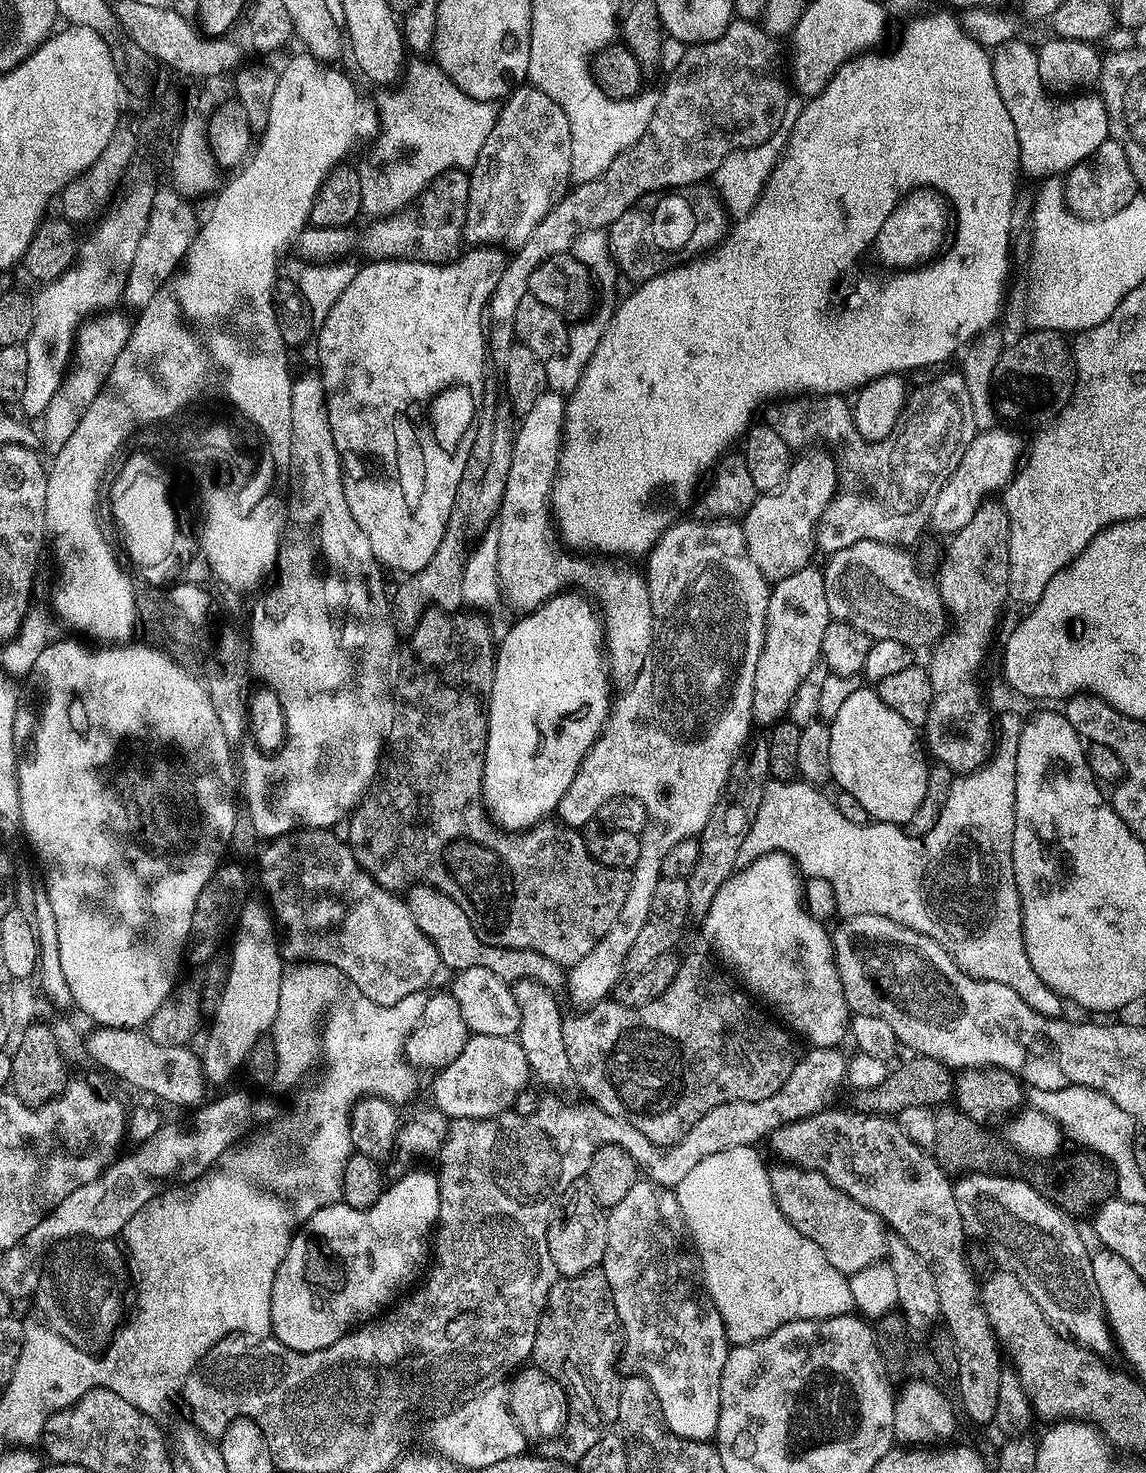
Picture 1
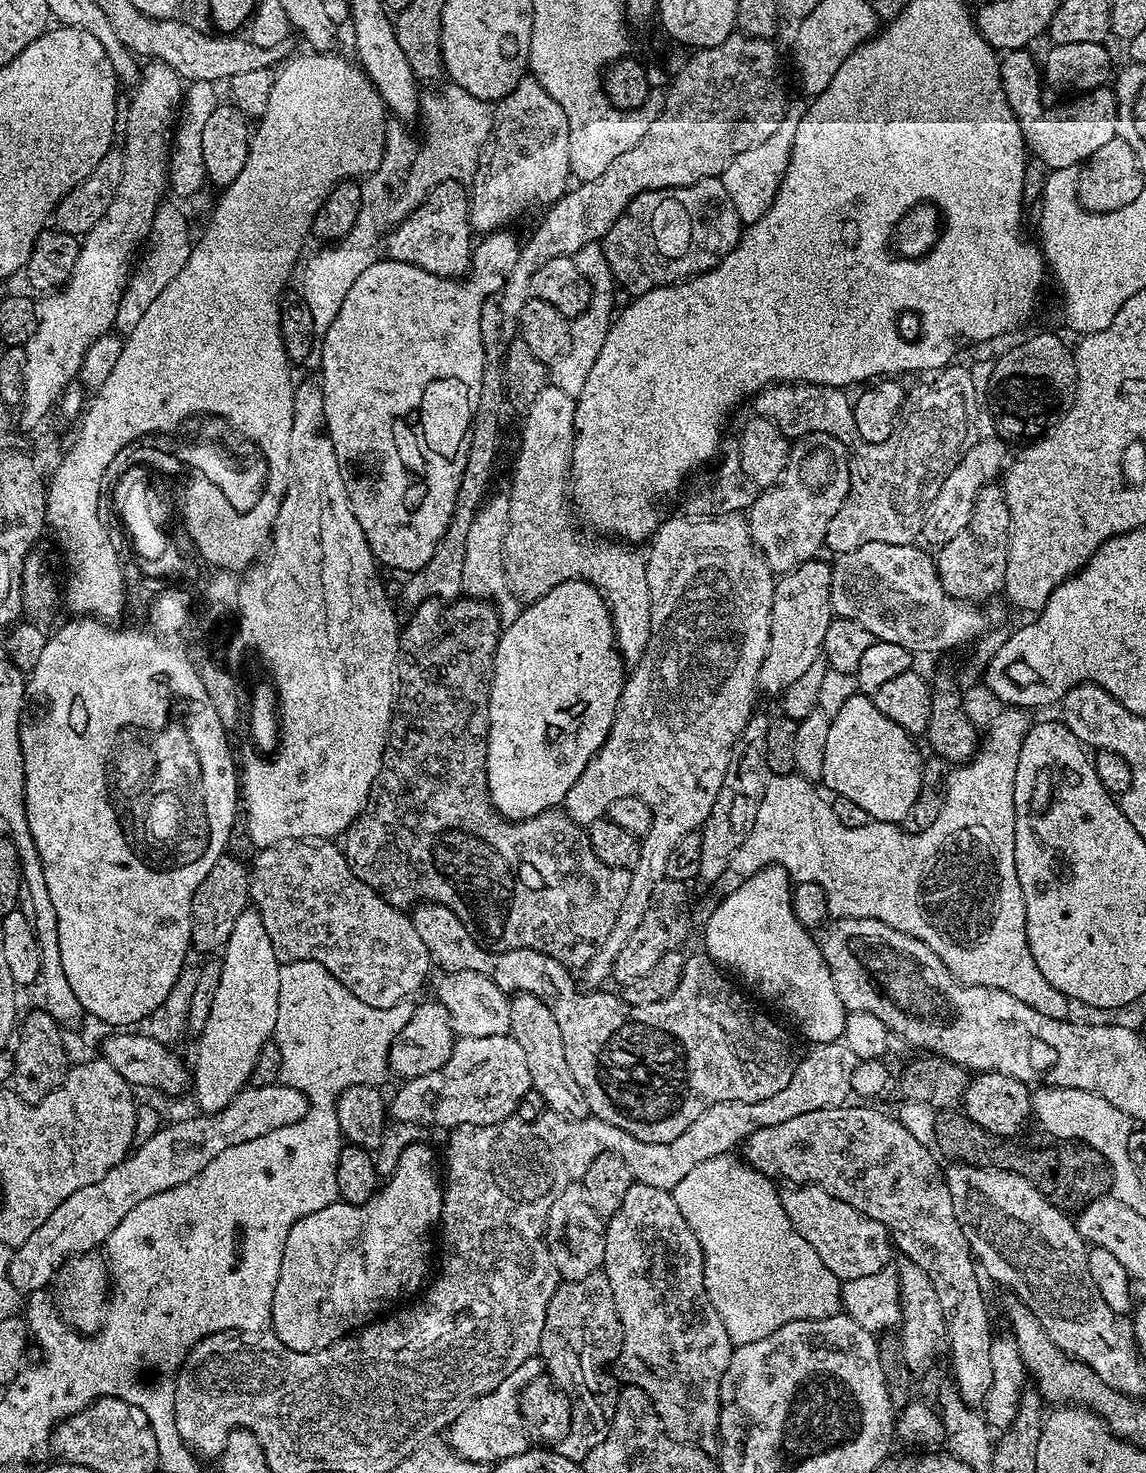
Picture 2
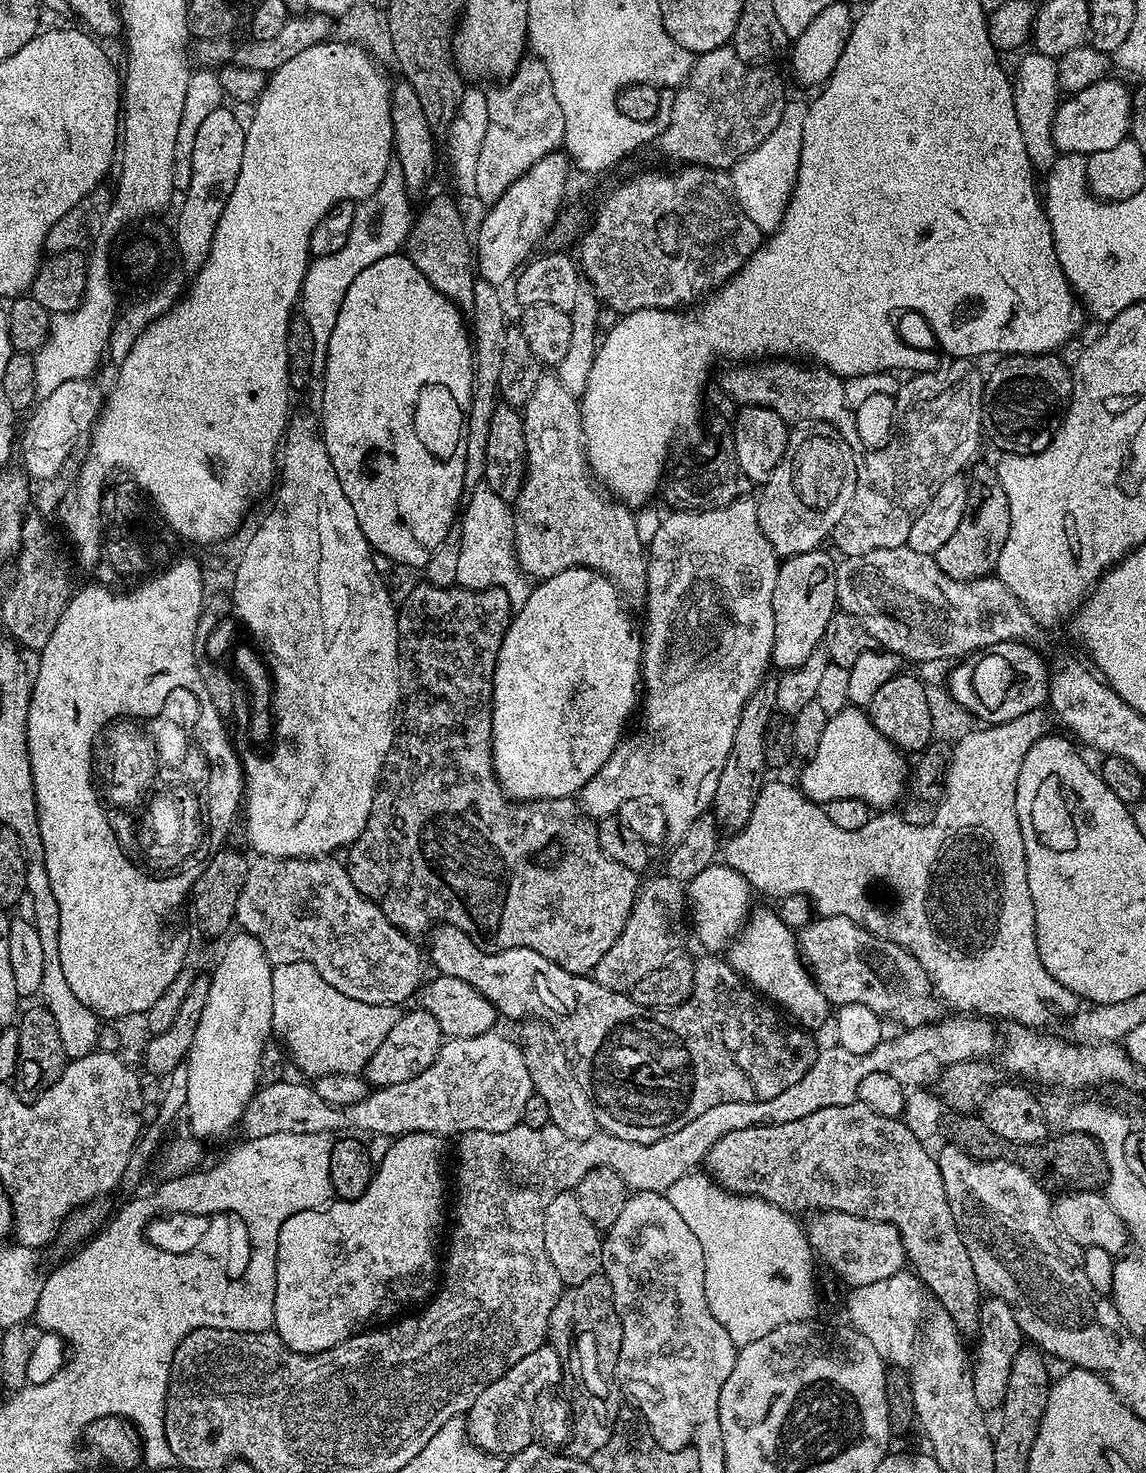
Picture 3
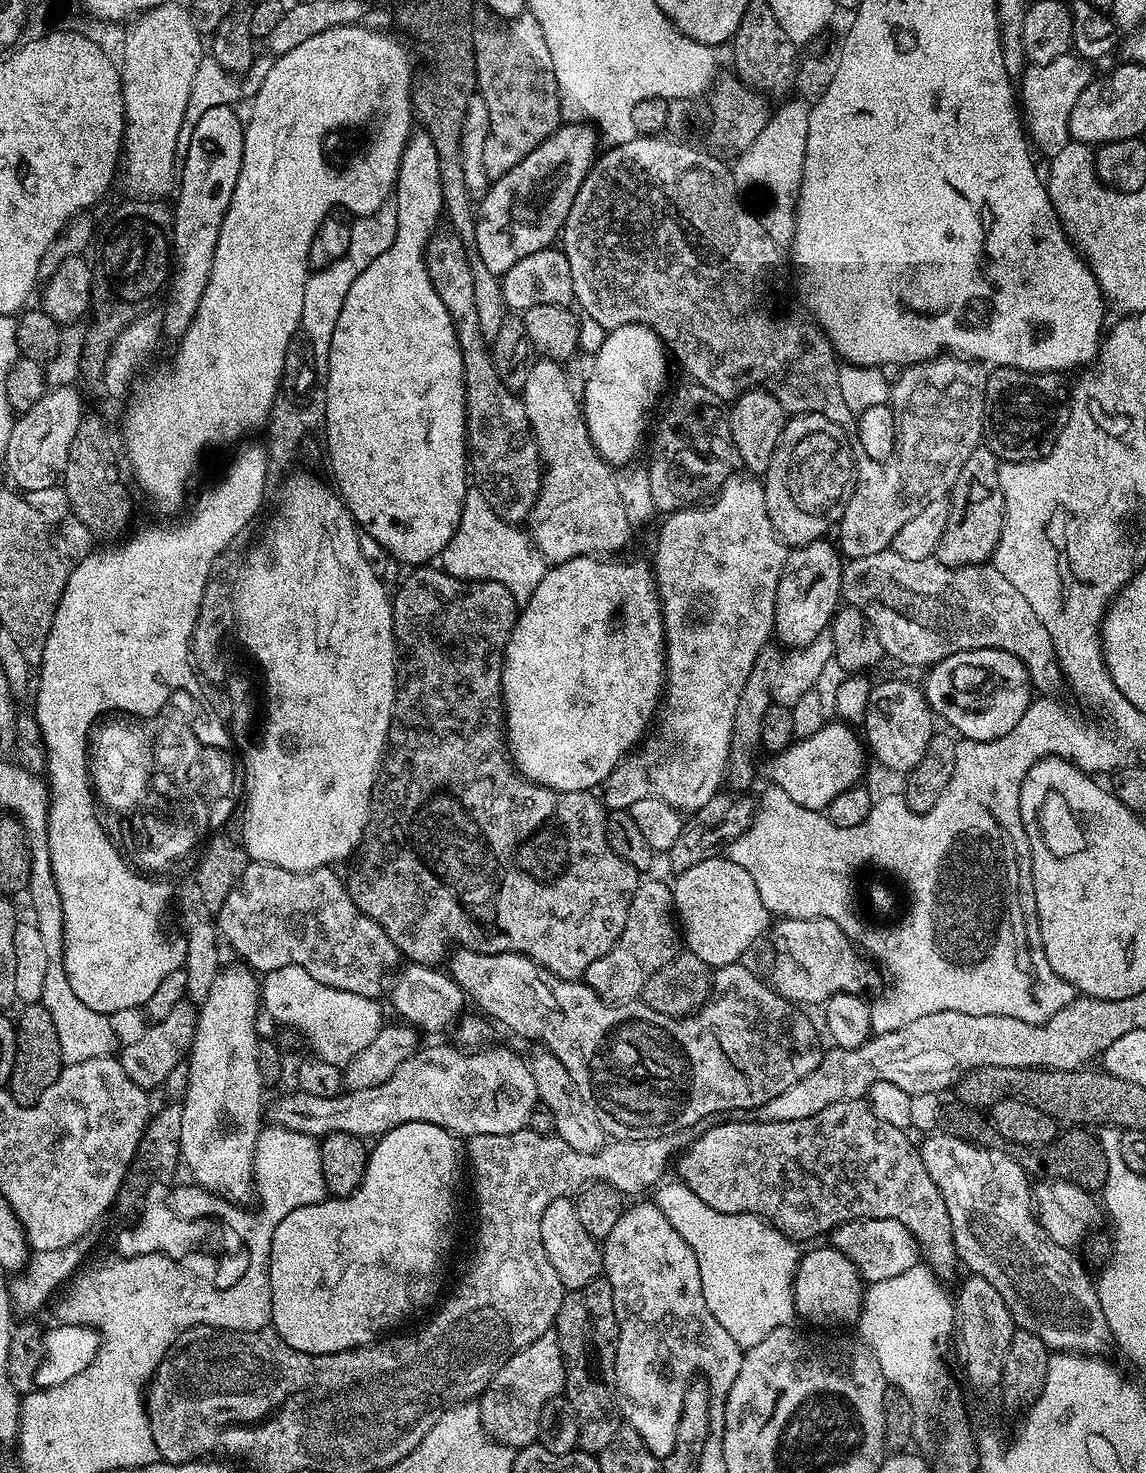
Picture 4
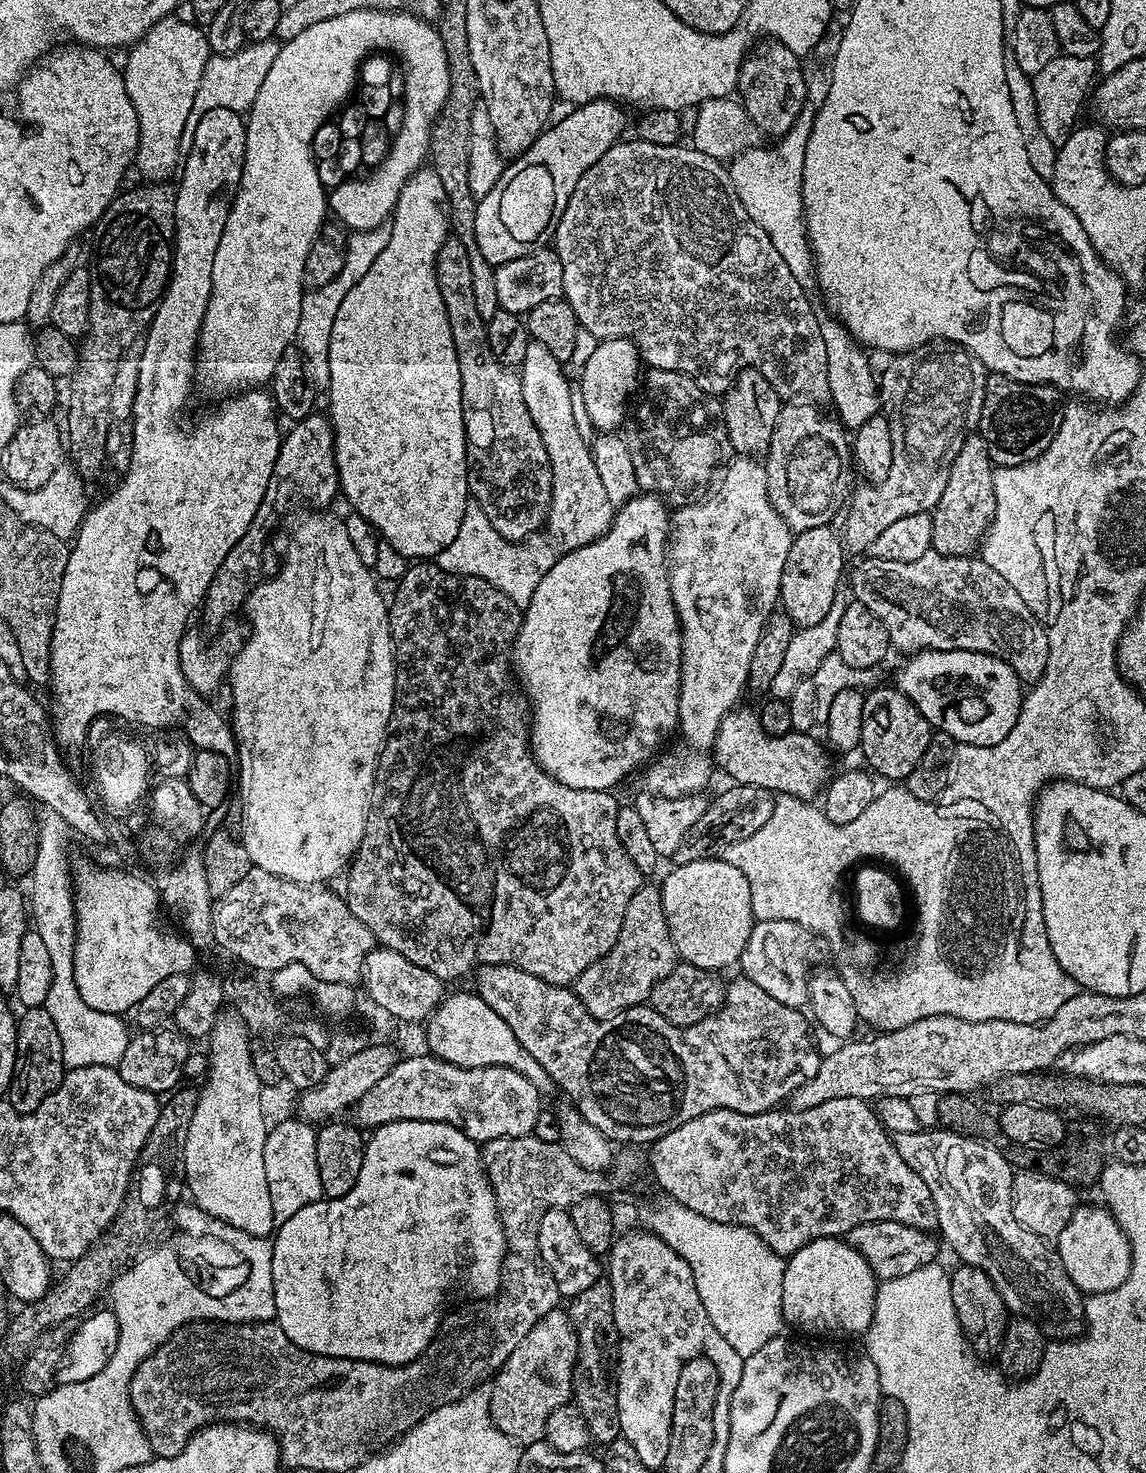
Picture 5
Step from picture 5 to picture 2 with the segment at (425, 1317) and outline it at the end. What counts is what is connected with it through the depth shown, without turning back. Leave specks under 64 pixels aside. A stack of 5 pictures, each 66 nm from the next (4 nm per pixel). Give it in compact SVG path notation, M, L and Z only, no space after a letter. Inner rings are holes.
M412 1144L401 1154L400 1161L396 1164L396 1173L393 1174L392 1181L390 1181L385 1188L383 1185L383 1187L377 1191L376 1195L371 1196L364 1204L337 1202L326 1206L322 1210L310 1213L309 1216L302 1218L298 1222L294 1222L294 1226L286 1238L286 1250L282 1254L282 1270L278 1278L278 1286L274 1290L272 1323L270 1325L271 1331L282 1343L286 1346L290 1346L290 1350L313 1352L314 1350L322 1350L326 1346L338 1342L343 1336L363 1328L366 1324L373 1323L381 1314L387 1313L389 1309L391 1309L388 1307L403 1294L404 1288L416 1288L420 1283L423 1285L425 1281L429 1279L428 1263L430 1263L431 1260L433 1263L434 1260L433 1232L440 1219L440 1202L442 1199L442 1180L437 1173L435 1176L435 1174L431 1172L431 1160L432 1152L426 1145Z

